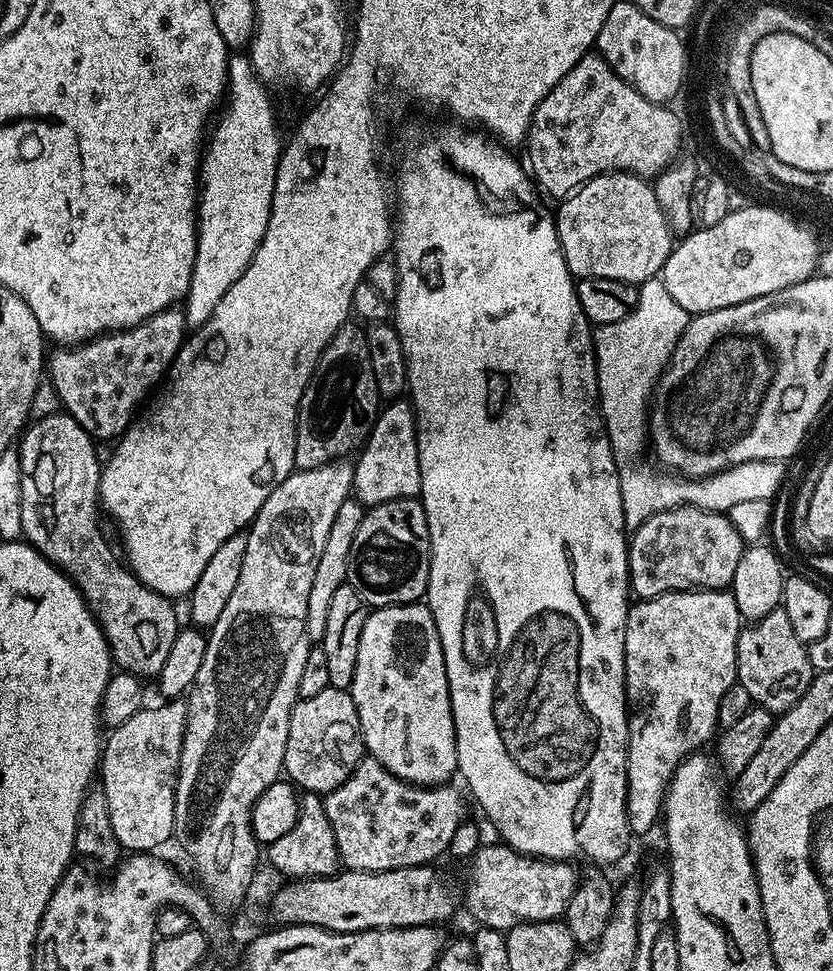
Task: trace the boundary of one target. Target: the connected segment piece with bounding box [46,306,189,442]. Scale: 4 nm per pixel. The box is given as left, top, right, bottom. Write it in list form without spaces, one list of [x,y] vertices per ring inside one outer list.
[[[173,306],[122,332],[98,336],[87,344],[57,347],[57,352],[47,357],[46,376],[63,411],[73,416],[89,436],[112,442],[124,435],[138,409],[167,377],[188,331],[183,307]]]

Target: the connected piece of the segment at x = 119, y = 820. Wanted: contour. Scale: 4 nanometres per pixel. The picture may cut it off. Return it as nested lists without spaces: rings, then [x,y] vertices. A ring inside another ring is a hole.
[[[168,698],[160,703],[164,704],[157,708],[140,708],[134,718],[111,729],[102,744],[98,780],[104,786],[106,802],[110,806],[110,826],[114,826],[114,838],[118,838],[121,849],[132,854],[148,854],[160,850],[156,848],[162,847],[168,839],[173,839],[176,827],[176,777],[180,775],[180,755],[188,721],[188,705],[180,698]]]

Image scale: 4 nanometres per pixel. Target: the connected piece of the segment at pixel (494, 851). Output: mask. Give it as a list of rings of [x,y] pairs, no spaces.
[[[503,842],[485,843],[470,858],[472,881],[462,904],[472,911],[480,926],[496,926],[500,932],[530,922],[560,920],[570,898],[576,893],[578,875],[571,863],[562,860],[541,860],[524,856]]]

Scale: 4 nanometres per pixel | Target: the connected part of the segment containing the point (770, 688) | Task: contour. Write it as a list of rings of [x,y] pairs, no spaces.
[[[783,606],[775,608],[766,618],[753,620],[741,627],[736,647],[736,678],[750,694],[752,704],[779,714],[790,710],[810,686],[814,669],[808,649],[794,634],[790,618],[786,618]]]

